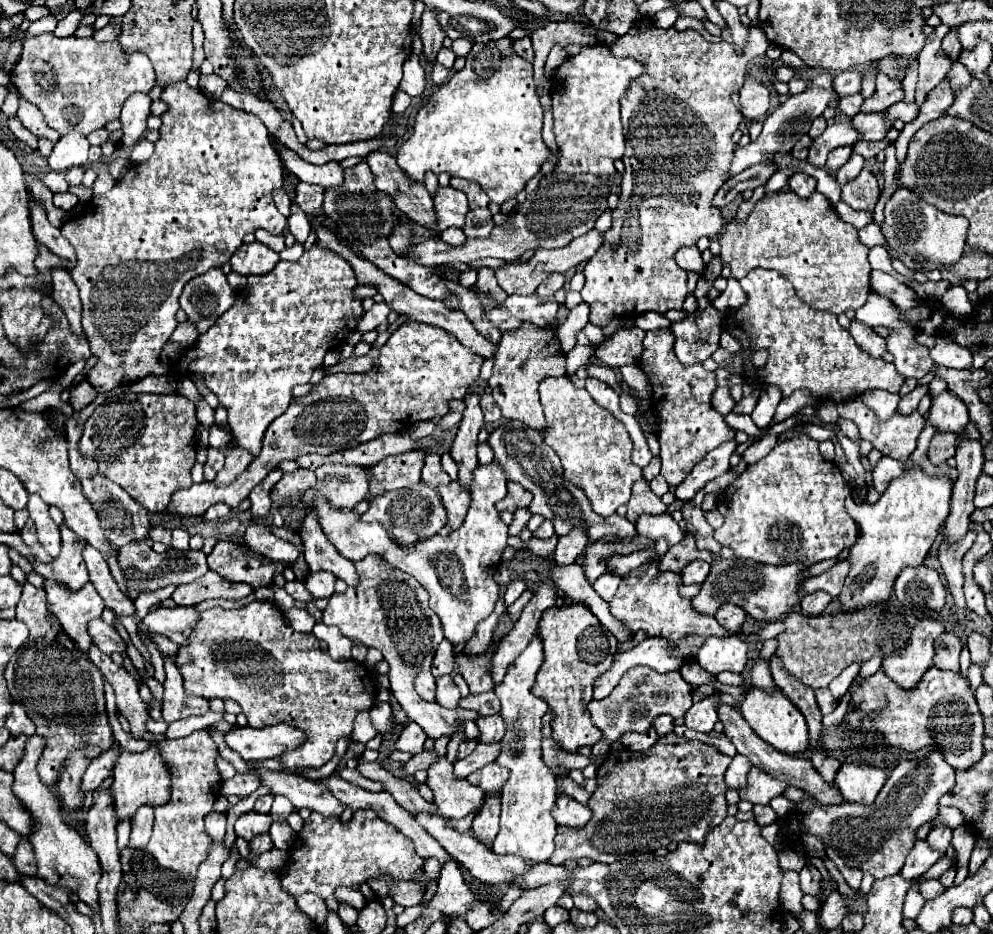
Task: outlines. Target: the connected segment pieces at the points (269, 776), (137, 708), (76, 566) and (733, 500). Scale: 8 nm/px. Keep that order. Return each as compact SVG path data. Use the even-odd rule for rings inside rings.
M253 766L253 772L259 774L263 786L269 786L271 794L287 796L297 810L309 808L321 812L323 816L333 816L333 814L341 814L345 808L325 788L323 782L297 776L297 774L287 774L283 770L267 770L263 766Z
M91 646L89 658L101 670L105 680L113 686L115 698L117 698L117 710L129 720L131 736L137 740L143 738L143 734L147 734L147 720L151 716L149 716L147 704L139 696L139 684L135 676L131 676L121 664L115 664L97 646Z
M67 526L61 528L63 528L63 548L57 560L49 564L35 564L35 562L31 564L35 566L35 572L41 574L43 578L57 580L59 584L65 584L69 592L77 592L89 582L89 572L81 556L85 540L79 538L75 532L71 532Z
M797 436L779 442L765 458L745 468L745 472L717 496L717 510L725 522L715 530L715 538L731 548L737 558L759 564L789 564L801 562L813 566L817 562L837 558L857 540L857 526L845 510L845 498L851 494L851 484L843 478L839 466L825 460L819 452L819 442L809 436Z

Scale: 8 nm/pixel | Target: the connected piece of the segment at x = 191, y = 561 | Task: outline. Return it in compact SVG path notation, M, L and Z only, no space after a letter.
M145 542L123 546L119 550L119 564L121 564L121 568L133 566L137 570L137 576L127 580L127 594L129 594L131 600L135 600L137 594L141 594L141 592L151 592L151 590L157 590L157 588L163 588L163 586L169 586L169 584L177 586L177 584L193 582L209 570L207 556L201 550L187 550L187 552L171 550L171 552L165 552L165 554L157 554Z

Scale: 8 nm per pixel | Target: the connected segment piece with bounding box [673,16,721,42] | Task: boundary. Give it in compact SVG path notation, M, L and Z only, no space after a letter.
M681 16L681 18L675 22L675 26L673 26L673 28L675 28L675 30L687 30L687 28L693 28L693 30L697 30L705 40L709 40L709 42L721 42L721 36L711 36L711 34L703 28L701 20L697 20L697 18Z

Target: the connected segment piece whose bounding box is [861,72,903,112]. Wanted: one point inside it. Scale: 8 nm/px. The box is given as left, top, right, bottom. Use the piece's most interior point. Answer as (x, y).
(887, 93)

